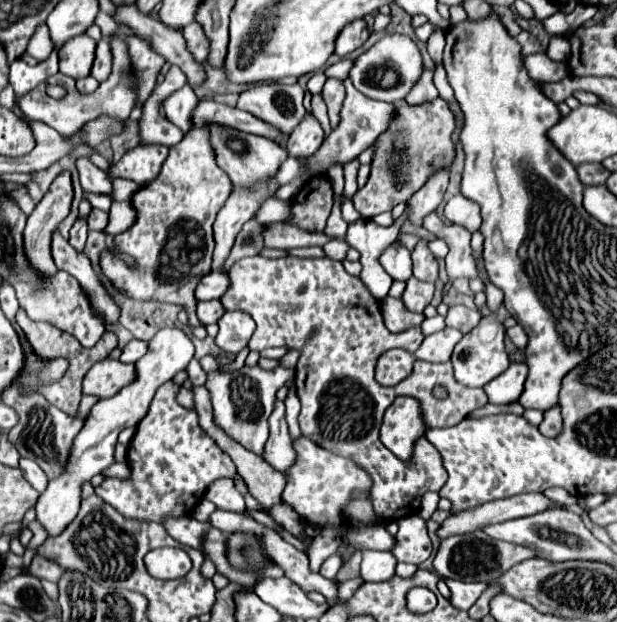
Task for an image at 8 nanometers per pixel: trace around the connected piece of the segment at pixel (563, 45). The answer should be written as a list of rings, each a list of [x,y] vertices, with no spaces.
[[[552,37],[546,49],[546,55],[552,61],[566,61],[570,57],[570,41],[566,37]]]

